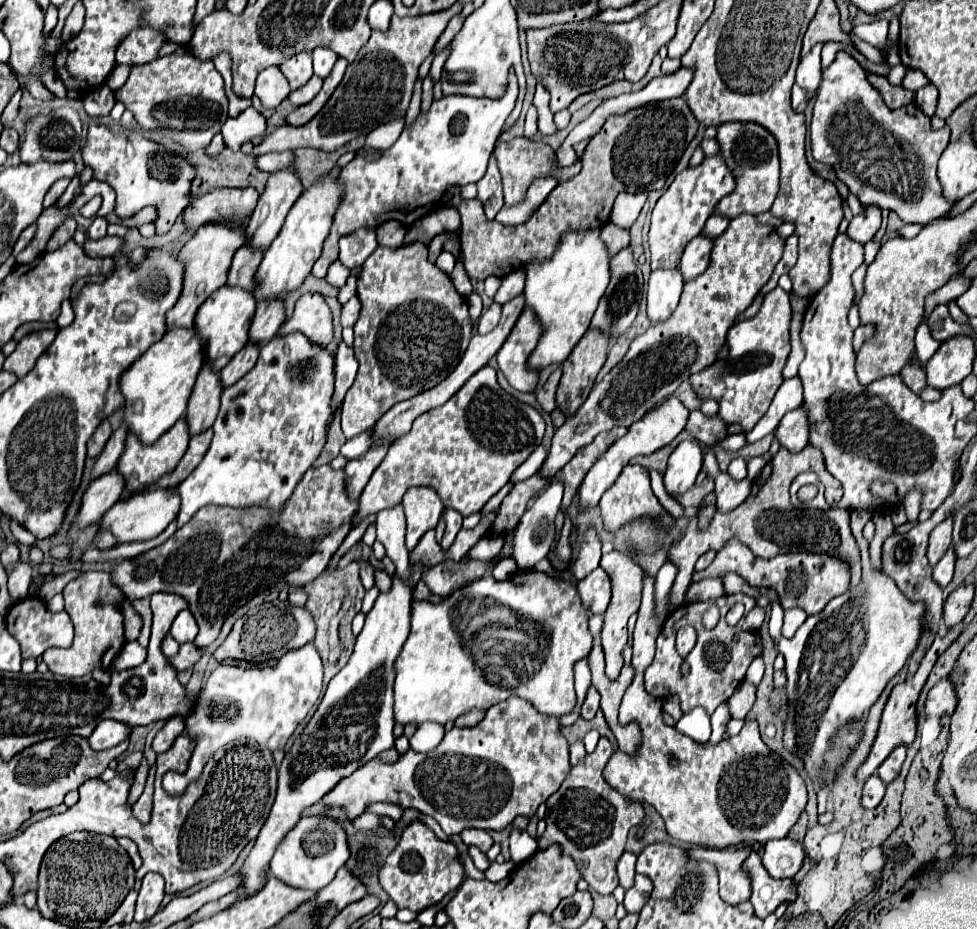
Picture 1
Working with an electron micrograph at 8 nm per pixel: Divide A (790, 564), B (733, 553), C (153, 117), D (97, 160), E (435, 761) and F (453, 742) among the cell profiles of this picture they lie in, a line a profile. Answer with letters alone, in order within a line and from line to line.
A B
C
D
E F

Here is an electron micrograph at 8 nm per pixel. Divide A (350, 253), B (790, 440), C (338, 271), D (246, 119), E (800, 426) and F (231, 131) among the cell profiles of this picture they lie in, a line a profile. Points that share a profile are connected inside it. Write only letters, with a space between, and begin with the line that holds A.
A
B E
C
D F

